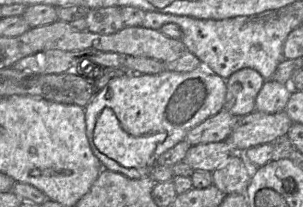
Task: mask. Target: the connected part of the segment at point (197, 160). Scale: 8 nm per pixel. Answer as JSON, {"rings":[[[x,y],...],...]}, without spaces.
{"rings":[[[226,141],[191,146],[182,162],[194,171],[213,172],[221,167],[235,152]]]}

